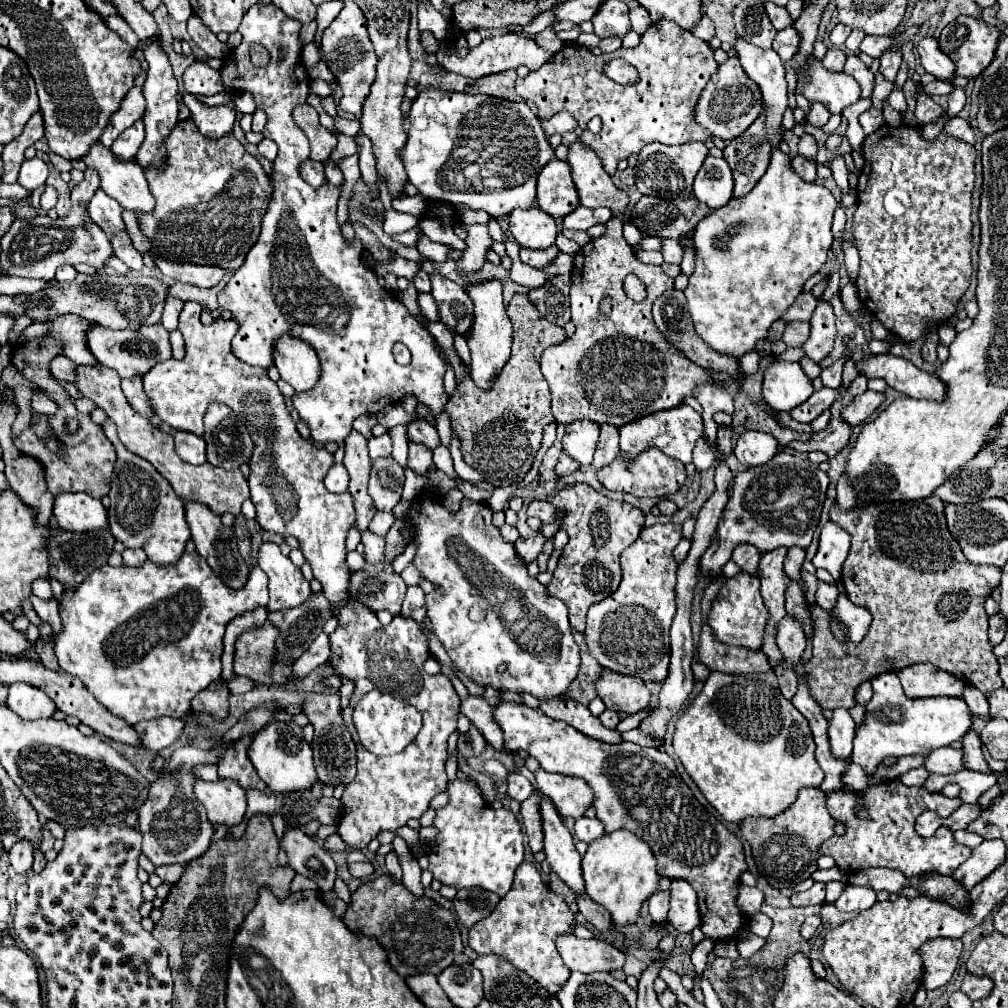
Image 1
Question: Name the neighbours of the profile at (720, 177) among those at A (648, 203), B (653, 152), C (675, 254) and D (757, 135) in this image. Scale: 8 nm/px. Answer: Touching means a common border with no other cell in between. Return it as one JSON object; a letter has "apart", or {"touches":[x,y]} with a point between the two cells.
{"A":{"touches":[702,202]},"B":{"touches":[696,175]},"C":"apart","D":{"touches":[731,173]}}

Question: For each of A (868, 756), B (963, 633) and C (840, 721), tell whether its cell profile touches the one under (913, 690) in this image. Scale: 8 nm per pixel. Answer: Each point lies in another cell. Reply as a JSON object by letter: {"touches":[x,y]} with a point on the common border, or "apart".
{"A":{"touches":[922,697]},"B":{"touches":[934,666]},"C":"apart"}

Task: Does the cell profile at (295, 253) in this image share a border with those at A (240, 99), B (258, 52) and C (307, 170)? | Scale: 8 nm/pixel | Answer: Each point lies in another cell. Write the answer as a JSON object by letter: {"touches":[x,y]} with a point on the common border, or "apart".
{"A":{"touches":[252,96]},"B":{"touches":[264,48]},"C":{"touches":[304,179]}}

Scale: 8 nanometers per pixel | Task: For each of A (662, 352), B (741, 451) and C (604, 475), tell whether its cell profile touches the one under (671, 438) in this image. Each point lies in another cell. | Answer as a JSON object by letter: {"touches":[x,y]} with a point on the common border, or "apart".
{"A":{"touches":[651,414]},"B":"apart","C":{"touches":[648,449]}}

